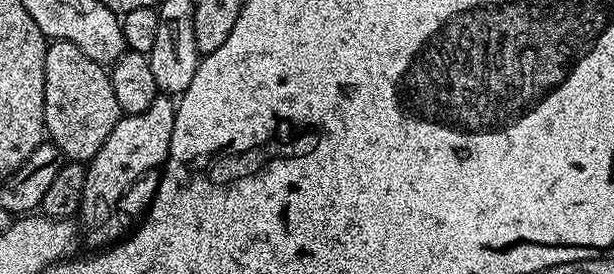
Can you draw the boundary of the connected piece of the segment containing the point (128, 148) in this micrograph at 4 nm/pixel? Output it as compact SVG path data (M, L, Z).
M159 97L147 113L122 117L115 129L111 129L111 137L103 141L103 149L99 149L99 153L95 153L95 157L88 160L87 185L83 189L79 223L84 231L84 242L86 239L93 246L90 248L101 249L114 242L113 222L117 219L117 206L120 205L125 190L140 175L153 170L156 172L164 164L171 149L171 133L175 129L176 112L172 98Z

